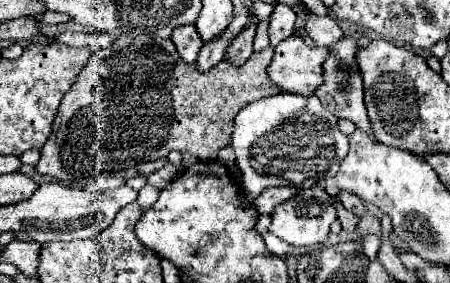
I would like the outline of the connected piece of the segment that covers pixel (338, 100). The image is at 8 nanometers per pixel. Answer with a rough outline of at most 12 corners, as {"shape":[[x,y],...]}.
{"shape":[[344,36],[330,46],[324,84],[316,90],[334,116],[364,132],[370,122],[356,68],[358,44]]}

